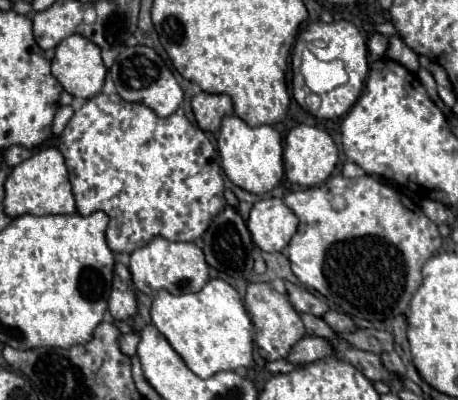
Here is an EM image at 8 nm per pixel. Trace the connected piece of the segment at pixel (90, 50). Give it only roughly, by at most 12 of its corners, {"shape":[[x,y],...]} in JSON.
{"shape":[[82,35],[56,47],[52,75],[72,97],[106,79],[100,47]]}

